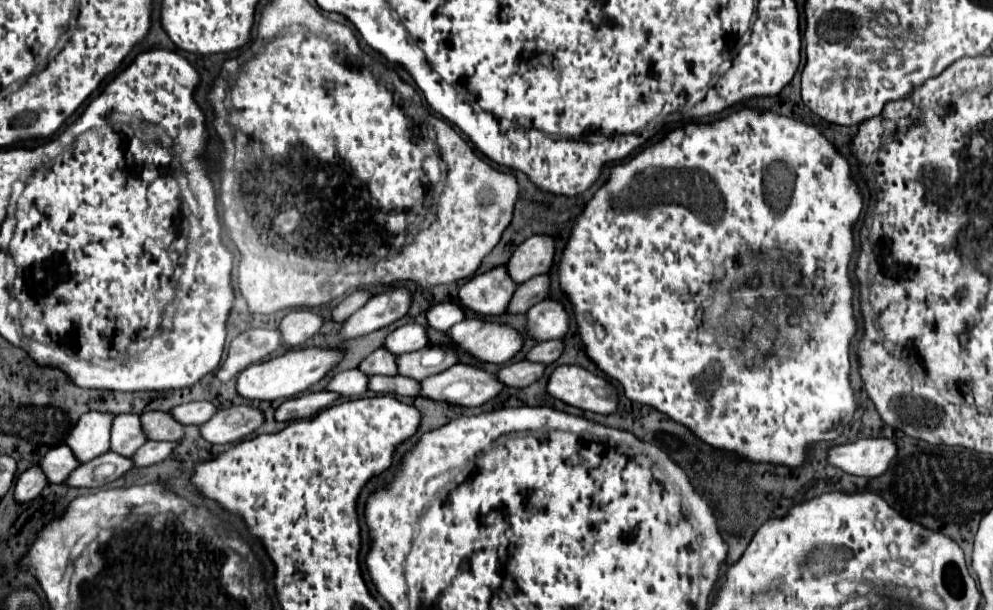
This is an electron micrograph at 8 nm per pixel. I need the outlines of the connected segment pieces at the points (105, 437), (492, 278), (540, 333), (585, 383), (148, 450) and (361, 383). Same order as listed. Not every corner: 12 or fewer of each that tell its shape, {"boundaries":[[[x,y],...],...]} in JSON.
{"boundaries":[[[85,413],[67,437],[81,463],[109,451],[113,413]],[[505,265],[469,279],[459,303],[483,317],[507,311],[517,283]],[[557,299],[527,311],[527,331],[537,341],[563,339],[569,313]],[[577,365],[557,367],[547,391],[583,411],[619,409],[617,389]],[[147,441],[131,459],[135,467],[165,461],[179,443]],[[361,369],[341,371],[327,391],[359,397],[369,389],[369,377]]]}

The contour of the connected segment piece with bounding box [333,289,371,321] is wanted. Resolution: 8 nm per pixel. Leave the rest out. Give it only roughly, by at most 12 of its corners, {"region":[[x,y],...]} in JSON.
{"region":[[357,289],[335,309],[333,319],[345,321],[369,301],[367,289]]}

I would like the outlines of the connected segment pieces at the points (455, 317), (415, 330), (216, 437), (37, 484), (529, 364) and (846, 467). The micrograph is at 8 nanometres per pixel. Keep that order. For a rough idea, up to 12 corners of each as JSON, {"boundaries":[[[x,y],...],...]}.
{"boundaries":[[[451,301],[427,313],[429,327],[447,331],[465,319],[465,309]],[[407,323],[395,329],[385,347],[411,353],[429,345],[427,327]],[[251,405],[217,411],[201,435],[211,443],[239,443],[265,423]],[[39,465],[17,477],[15,499],[33,501],[47,481]],[[535,361],[505,365],[497,377],[507,387],[527,387],[547,365]],[[859,439],[827,449],[827,461],[849,475],[879,477],[897,447]]]}

